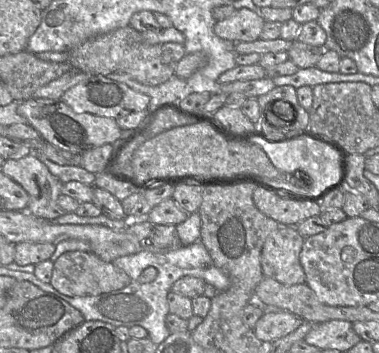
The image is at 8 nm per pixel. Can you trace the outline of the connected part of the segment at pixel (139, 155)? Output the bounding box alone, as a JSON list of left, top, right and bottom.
[131,123,280,184]

